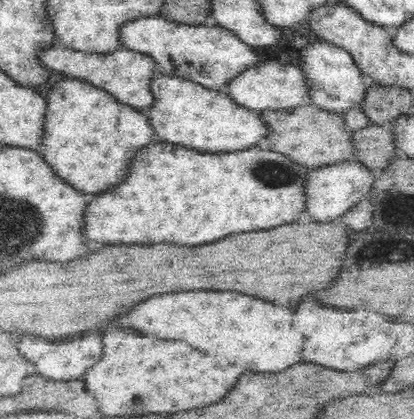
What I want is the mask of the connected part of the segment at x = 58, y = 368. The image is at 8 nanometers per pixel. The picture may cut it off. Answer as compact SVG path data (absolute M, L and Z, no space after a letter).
M87 330L79 336L73 336L67 342L59 342L59 344L23 334L21 342L17 346L19 346L21 356L25 360L29 360L31 364L35 364L37 374L41 374L45 378L53 378L53 380L77 380L77 378L81 378L85 374L85 370L91 364L97 364L101 354L103 354L103 342L101 342L99 330Z

